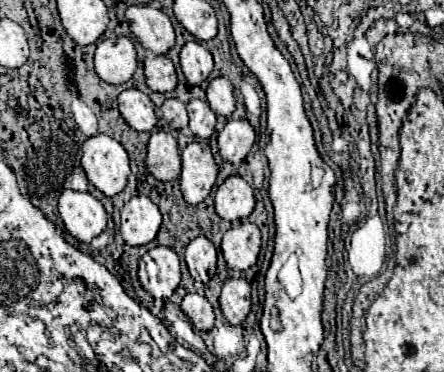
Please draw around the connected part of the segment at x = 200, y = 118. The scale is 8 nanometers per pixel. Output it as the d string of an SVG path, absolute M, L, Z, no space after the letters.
M191 99L187 103L187 111L189 111L189 129L201 139L209 139L215 131L215 113L209 107L209 103L201 99Z

